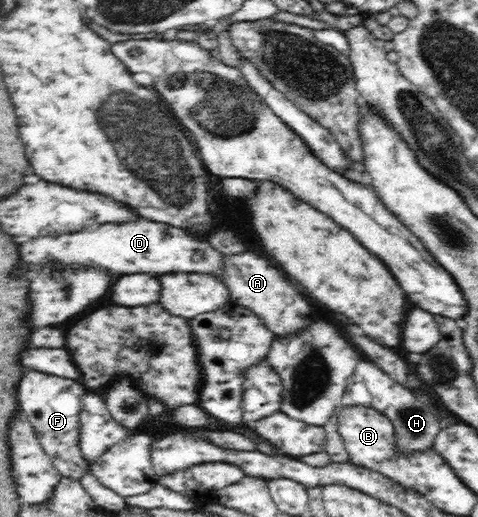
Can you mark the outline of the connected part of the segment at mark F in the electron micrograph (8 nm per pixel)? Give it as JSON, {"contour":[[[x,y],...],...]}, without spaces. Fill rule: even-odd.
{"contour":[[[29,371],[19,385],[19,403],[25,416],[29,418],[29,424],[34,427],[43,451],[49,455],[55,469],[59,471],[62,477],[80,480],[83,475],[90,471],[90,463],[85,460],[85,456],[81,454],[81,446],[79,446],[80,423],[79,413],[81,413],[83,395],[85,395],[85,387],[79,385],[75,379],[65,379],[56,375],[43,375],[39,371]]]}

